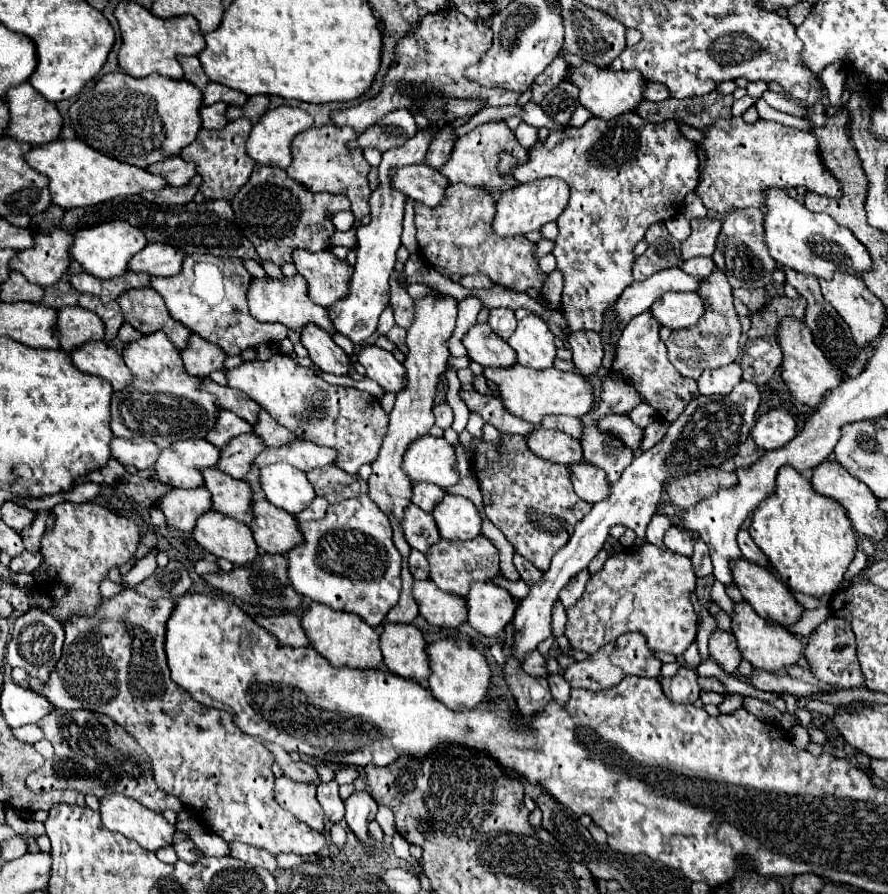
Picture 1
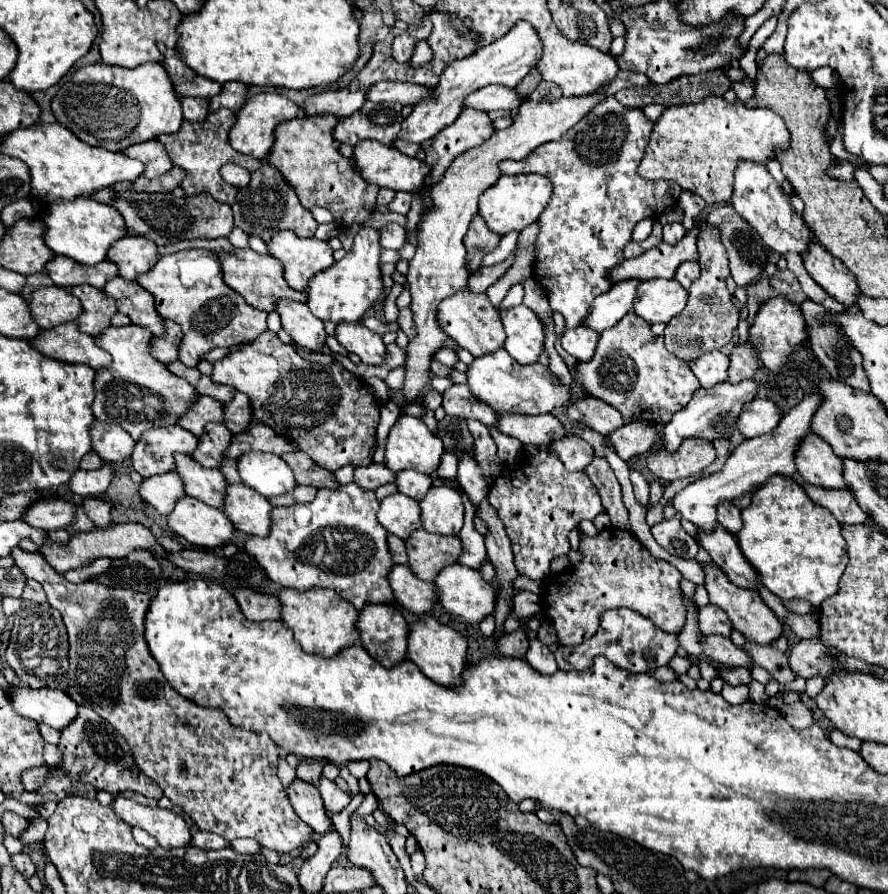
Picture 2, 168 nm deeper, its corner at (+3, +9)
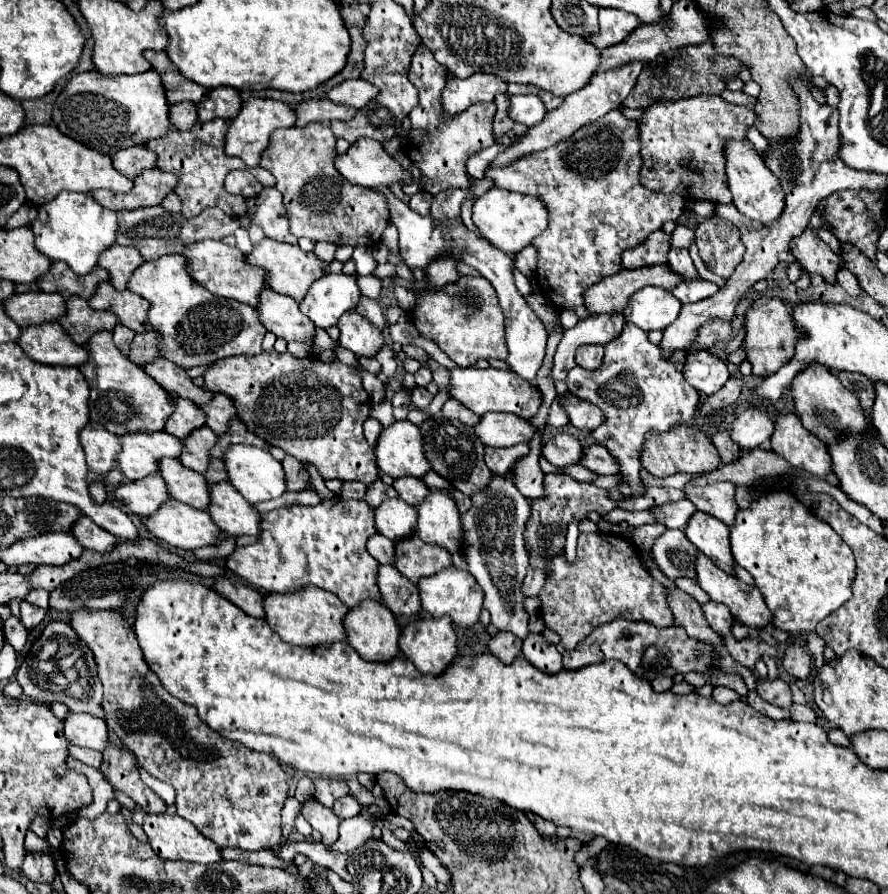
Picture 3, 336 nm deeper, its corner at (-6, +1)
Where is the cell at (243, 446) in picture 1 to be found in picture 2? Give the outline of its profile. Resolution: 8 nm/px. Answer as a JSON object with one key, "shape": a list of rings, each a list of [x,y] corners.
{"shape":[[[213,422],[213,426],[205,426],[205,434],[199,438],[199,446],[193,452],[193,458],[205,468],[219,468],[225,458],[225,450],[227,446],[231,446],[231,442],[233,432],[229,432],[225,424]]]}

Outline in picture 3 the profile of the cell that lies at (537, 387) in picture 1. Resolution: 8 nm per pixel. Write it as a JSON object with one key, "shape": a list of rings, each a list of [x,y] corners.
{"shape":[[[474,366],[452,368],[446,390],[448,390],[450,398],[458,400],[460,404],[470,408],[478,416],[482,416],[486,412],[510,412],[510,414],[516,414],[524,420],[530,420],[542,404],[542,398],[530,386],[530,382],[526,382],[524,378],[518,378],[518,374],[514,374],[512,370],[508,370],[508,372],[496,370],[496,368],[480,370],[480,368],[474,368]]]}

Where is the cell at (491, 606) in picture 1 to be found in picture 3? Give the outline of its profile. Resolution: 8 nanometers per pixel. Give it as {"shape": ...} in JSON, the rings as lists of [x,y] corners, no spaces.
{"shape":[[[456,566],[442,568],[440,572],[426,576],[418,582],[418,594],[420,594],[422,610],[432,616],[448,614],[452,622],[462,628],[468,628],[478,622],[482,610],[482,588],[478,586],[478,582],[474,582],[474,576],[470,576],[468,570],[460,570]]]}

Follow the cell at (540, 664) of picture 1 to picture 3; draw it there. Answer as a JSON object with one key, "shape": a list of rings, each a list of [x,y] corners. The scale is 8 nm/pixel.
{"shape":[[[498,632],[494,638],[490,638],[488,648],[500,662],[510,664],[520,654],[522,642],[518,642],[518,638],[514,638],[510,632]]]}

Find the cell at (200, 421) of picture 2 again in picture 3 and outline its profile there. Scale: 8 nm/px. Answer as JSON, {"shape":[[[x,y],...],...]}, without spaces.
{"shape":[[[174,398],[172,404],[174,404],[174,412],[168,416],[164,424],[164,432],[182,440],[186,438],[186,434],[190,434],[190,430],[204,426],[206,418],[202,418],[202,412],[194,402],[188,402],[184,398]]]}

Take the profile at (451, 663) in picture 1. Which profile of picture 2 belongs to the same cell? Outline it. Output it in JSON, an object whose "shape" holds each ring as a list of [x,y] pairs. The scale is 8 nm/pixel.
{"shape":[[[425,616],[411,626],[407,658],[411,662],[415,662],[419,666],[419,670],[427,678],[437,682],[439,686],[451,688],[451,686],[463,684],[463,672],[469,664],[467,662],[467,650],[469,650],[469,644],[465,640],[465,636],[461,632],[449,628],[447,624],[437,622],[437,618],[433,618],[433,616]]]}

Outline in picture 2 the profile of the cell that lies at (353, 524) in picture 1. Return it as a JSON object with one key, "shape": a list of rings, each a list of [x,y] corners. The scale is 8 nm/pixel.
{"shape":[[[355,482],[341,486],[337,492],[331,490],[319,490],[317,498],[309,504],[295,504],[289,508],[273,508],[273,526],[271,526],[271,534],[269,538],[247,538],[245,542],[245,552],[253,554],[253,558],[257,558],[257,562],[261,562],[261,566],[265,566],[265,572],[269,574],[269,580],[281,584],[283,588],[297,588],[297,590],[311,590],[311,588],[331,588],[335,590],[341,598],[345,598],[347,602],[351,602],[357,610],[363,610],[367,604],[393,604],[393,590],[389,588],[389,572],[393,568],[393,560],[391,560],[391,552],[387,546],[387,530],[379,524],[377,520],[377,510],[379,510],[379,502],[375,498],[373,490],[365,490],[361,486],[357,486]]]}

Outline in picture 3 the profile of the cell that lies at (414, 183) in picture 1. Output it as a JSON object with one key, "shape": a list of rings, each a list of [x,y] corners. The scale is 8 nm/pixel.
{"shape":[[[358,138],[344,154],[334,158],[334,166],[350,184],[366,188],[380,184],[390,186],[410,178],[410,172],[388,156],[382,144],[372,138]]]}

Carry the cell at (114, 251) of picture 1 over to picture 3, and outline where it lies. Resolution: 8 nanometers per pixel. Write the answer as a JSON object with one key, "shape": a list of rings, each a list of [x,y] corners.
{"shape":[[[60,192],[52,202],[38,208],[38,216],[30,222],[34,246],[50,260],[66,262],[78,276],[88,274],[98,264],[98,254],[114,244],[116,212],[100,206],[92,196],[78,192]]]}

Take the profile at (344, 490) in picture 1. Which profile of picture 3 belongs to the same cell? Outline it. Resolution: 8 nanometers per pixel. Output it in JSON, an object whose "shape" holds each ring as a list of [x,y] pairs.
{"shape":[[[286,456],[286,458],[282,460],[282,466],[284,466],[286,488],[288,488],[288,490],[308,488],[310,476],[308,476],[308,472],[304,470],[304,466],[300,464],[300,460],[296,460],[296,458],[292,458],[292,456]]]}

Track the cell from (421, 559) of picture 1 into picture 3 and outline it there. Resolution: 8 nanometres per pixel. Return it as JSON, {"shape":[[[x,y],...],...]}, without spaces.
{"shape":[[[382,534],[370,536],[366,542],[366,550],[372,558],[378,560],[378,564],[382,564],[382,562],[392,564],[390,558],[394,558],[394,542],[388,540],[386,536],[382,536]]]}

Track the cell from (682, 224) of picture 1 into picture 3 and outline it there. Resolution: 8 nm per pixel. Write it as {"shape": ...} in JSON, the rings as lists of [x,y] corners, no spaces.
{"shape":[[[670,248],[668,252],[668,268],[678,274],[684,282],[690,282],[690,280],[698,280],[700,274],[696,272],[696,266],[688,254],[688,250],[676,250],[676,248]]]}

